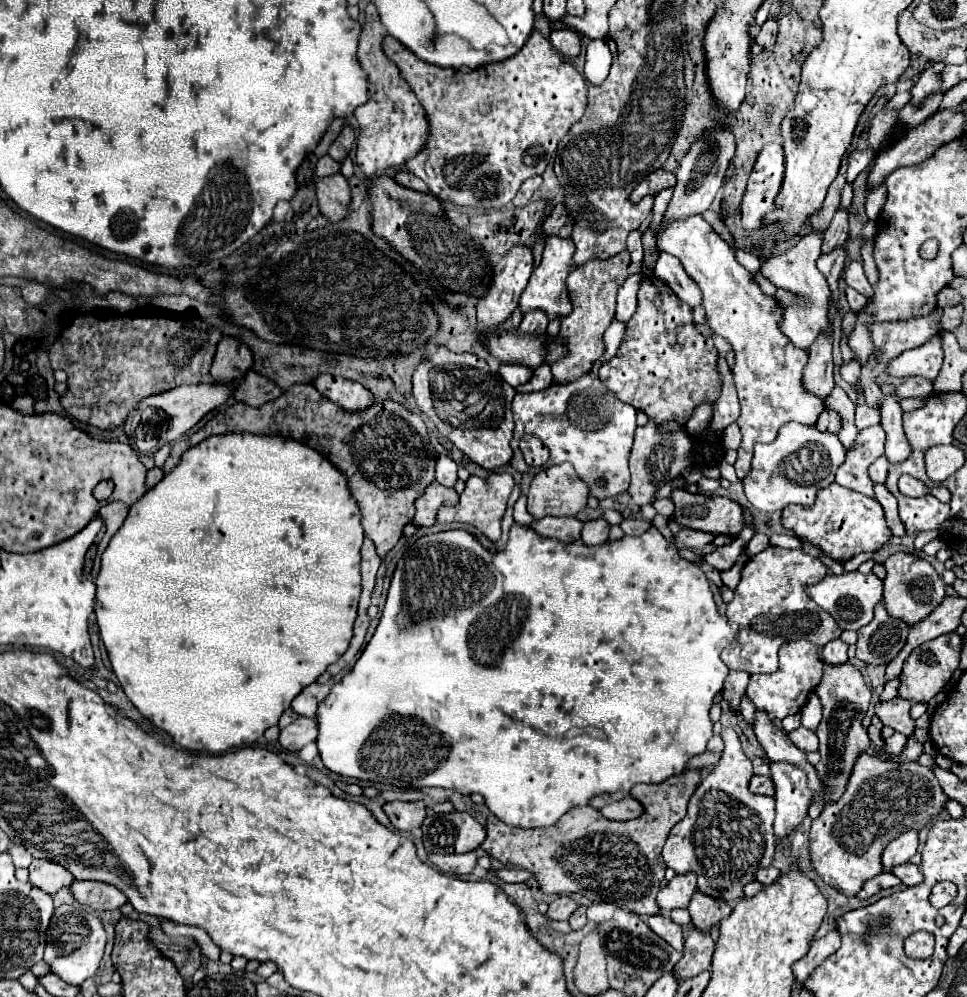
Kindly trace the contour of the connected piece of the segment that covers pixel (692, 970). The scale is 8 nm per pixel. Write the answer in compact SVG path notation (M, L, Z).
M691 928L691 932L685 938L685 952L683 958L675 966L675 976L679 980L697 976L699 972L707 970L711 966L711 956L715 950L715 930L713 932L701 932L699 928Z

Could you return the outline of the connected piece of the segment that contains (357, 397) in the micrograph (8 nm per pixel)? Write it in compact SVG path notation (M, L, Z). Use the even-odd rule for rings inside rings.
M321 374L315 378L313 386L329 400L339 404L341 408L349 412L365 410L369 404L373 404L373 394L359 382L341 378L341 376L331 376L331 374Z

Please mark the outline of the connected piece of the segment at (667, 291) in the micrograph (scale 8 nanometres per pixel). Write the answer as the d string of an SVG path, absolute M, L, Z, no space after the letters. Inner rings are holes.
M645 278L639 288L639 308L627 324L627 334L621 344L619 354L605 362L599 370L601 382L625 404L633 408L643 408L649 414L649 420L663 422L663 420L677 420L681 424L687 422L693 408L701 402L715 402L721 394L721 382L717 374L717 358L719 352L713 346L711 338L703 338L693 324L693 310L685 302L681 302L675 292L661 282L659 278Z

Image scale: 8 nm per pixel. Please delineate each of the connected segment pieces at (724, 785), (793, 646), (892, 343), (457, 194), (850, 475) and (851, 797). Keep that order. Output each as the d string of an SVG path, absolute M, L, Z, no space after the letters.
M723 728L721 738L725 742L721 760L715 764L711 774L707 774L697 786L695 794L689 800L687 816L673 826L663 846L663 862L669 868L673 868L677 874L695 872L699 878L697 890L711 894L715 898L723 898L727 902L735 902L743 898L743 886L755 878L757 866L763 866L763 868L771 866L773 852L775 852L775 834L773 834L775 800L773 796L755 796L753 792L749 792L753 766L741 748L741 740L737 732L733 728Z
M793 640L781 646L779 650L779 670L771 674L753 674L747 686L747 698L767 712L771 722L779 722L785 716L797 714L809 696L815 692L819 680L823 676L823 662L819 656L819 648L809 640Z
M941 310L933 312L933 316L927 316L927 318L919 318L919 320L897 320L897 322L877 322L877 320L871 320L867 324L869 332L871 332L871 340L873 340L873 356L869 358L869 364L865 364L863 372L861 372L861 386L865 390L865 404L873 406L879 410L881 406L881 392L879 388L875 388L875 376L881 376L885 374L885 368L889 368L889 360L893 360L893 356L899 356L901 352L905 350L911 350L911 348L917 348L919 344L925 344L929 342L933 336L941 334Z
M533 32L525 46L509 60L491 62L465 74L419 60L393 36L385 38L383 50L389 60L399 66L401 76L405 76L405 80L415 90L431 124L431 140L427 148L405 166L429 186L433 196L459 206L489 210L509 204L519 192L523 180L535 174L543 174L553 152L557 150L557 144L587 108L587 84L583 76L571 66L569 60L559 56L551 48L549 40L539 32Z
M881 424L861 430L853 448L847 450L845 462L837 468L837 484L875 498L874 485L869 480L869 466L883 454L883 446L885 430Z
M861 754L853 766L853 772L849 776L845 794L833 802L825 804L823 812L813 820L811 826L811 862L817 874L823 878L825 884L839 890L845 896L855 896L861 886L883 872L881 864L881 852L883 848L895 840L905 828L921 830L929 820L937 818L941 808L945 806L947 796L939 788L939 782L933 774L933 770L921 766L919 762L883 762L871 754Z

